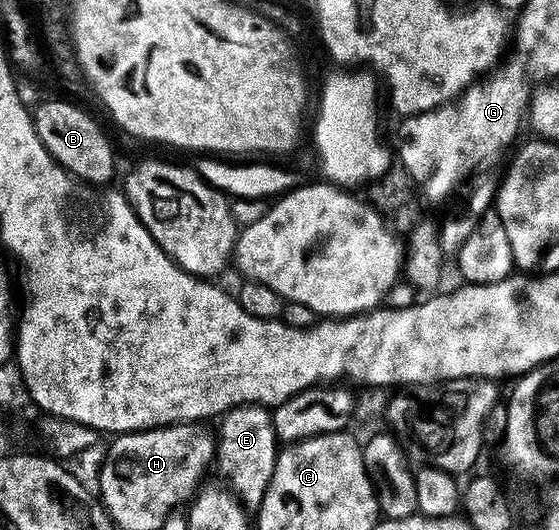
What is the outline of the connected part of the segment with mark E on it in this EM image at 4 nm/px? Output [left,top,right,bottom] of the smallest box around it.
[216,404,280,511]

